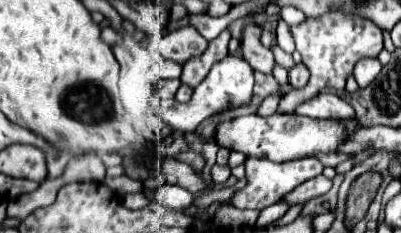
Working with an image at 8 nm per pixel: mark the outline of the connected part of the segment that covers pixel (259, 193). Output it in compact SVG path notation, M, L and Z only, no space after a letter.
M313 156L293 159L293 161L285 161L285 163L273 163L273 161L265 158L248 157L244 162L244 166L247 184L241 191L237 191L231 197L231 205L239 207L239 209L265 209L267 205L277 203L277 199L275 199L275 191L277 191L275 183L289 183L291 189L295 189L297 185L301 185L301 183L309 181L311 177L317 177L323 172L323 164Z

